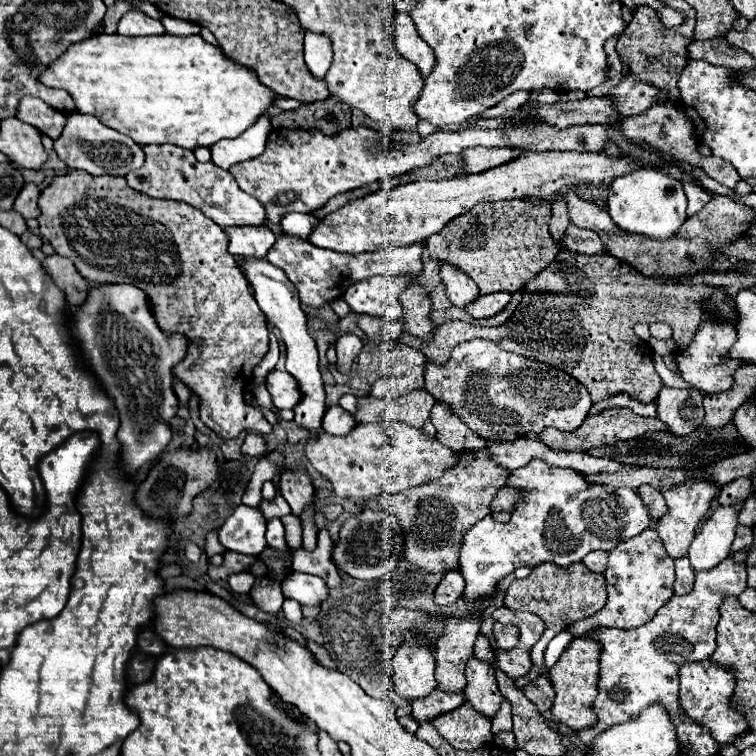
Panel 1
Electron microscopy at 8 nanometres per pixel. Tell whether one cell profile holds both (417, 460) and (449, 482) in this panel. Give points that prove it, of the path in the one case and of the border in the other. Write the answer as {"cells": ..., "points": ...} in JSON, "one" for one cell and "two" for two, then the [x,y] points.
{"cells":"two","points":[[409,488],[428,484],[430,481],[441,477],[442,473],[447,472],[448,469],[451,469],[456,464],[457,454]]}

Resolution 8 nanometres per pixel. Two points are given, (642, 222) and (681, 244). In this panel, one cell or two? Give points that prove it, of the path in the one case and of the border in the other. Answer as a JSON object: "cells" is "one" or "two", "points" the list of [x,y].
{"cells":"two","points":[[625,232],[628,232],[630,235],[648,236],[649,240],[667,241],[675,237],[676,233],[679,233],[680,227],[684,223]]}

